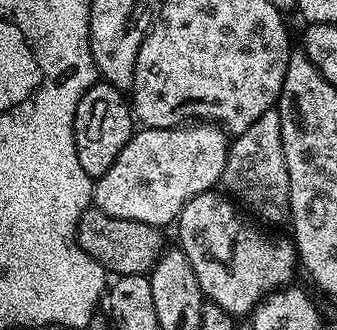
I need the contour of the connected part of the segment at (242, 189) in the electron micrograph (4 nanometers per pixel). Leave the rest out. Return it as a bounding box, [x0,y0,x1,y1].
[222,109,290,223]

